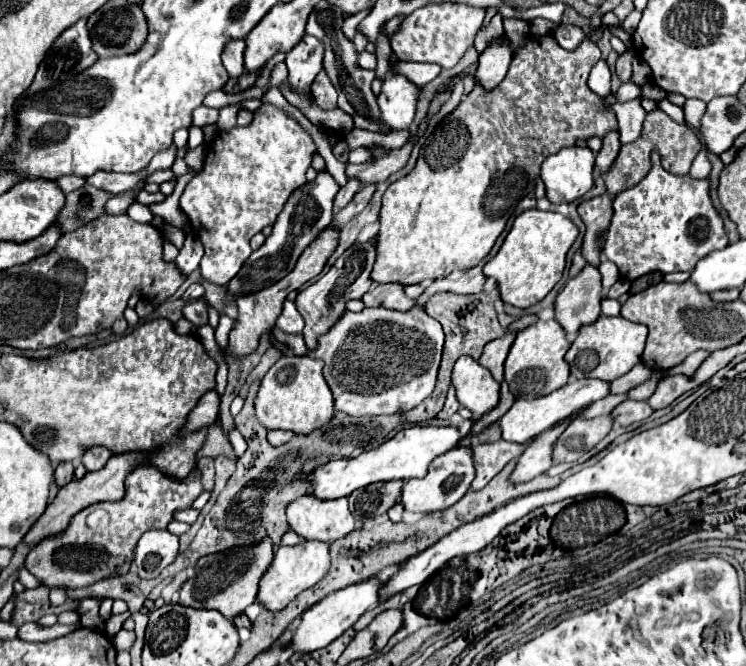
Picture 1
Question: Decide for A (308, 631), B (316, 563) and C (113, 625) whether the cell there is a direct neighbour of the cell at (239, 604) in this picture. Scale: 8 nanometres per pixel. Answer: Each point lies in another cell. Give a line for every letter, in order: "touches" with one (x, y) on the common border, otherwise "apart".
A: apart
B: touches (265, 572)
C: apart

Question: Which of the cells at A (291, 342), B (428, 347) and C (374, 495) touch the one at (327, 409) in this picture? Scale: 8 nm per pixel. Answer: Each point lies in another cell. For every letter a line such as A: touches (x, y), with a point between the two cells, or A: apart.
A: touches (298, 354)
B: touches (325, 379)
C: apart

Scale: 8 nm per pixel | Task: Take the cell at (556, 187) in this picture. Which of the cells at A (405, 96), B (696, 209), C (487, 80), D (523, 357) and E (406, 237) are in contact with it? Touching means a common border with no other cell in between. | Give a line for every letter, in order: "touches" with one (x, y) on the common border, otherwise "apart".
A: apart
B: apart
C: apart
D: apart
E: touches (552, 154)

